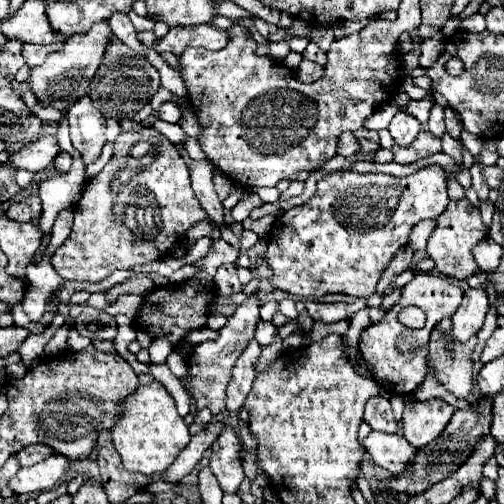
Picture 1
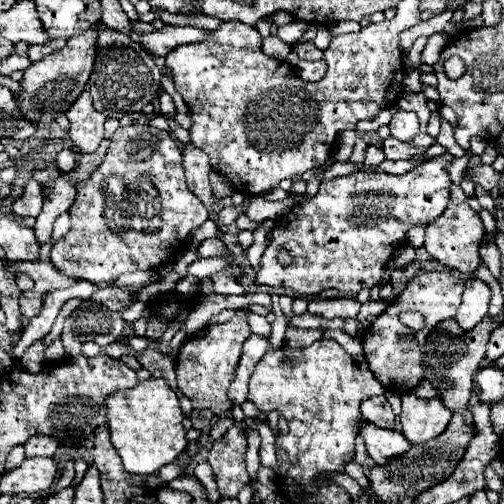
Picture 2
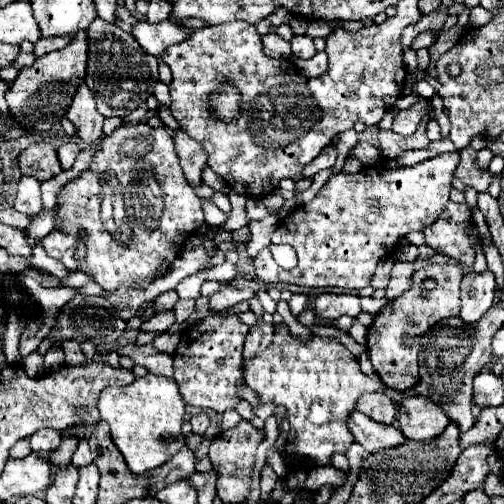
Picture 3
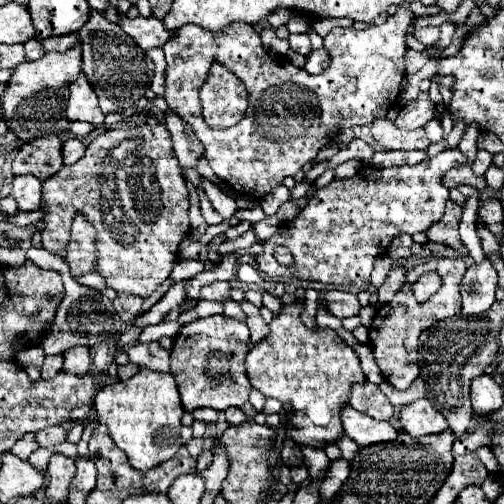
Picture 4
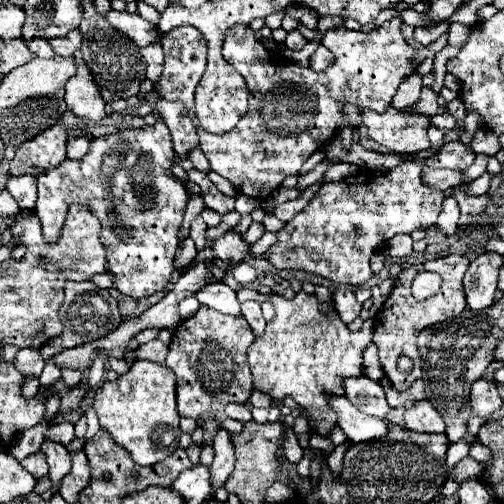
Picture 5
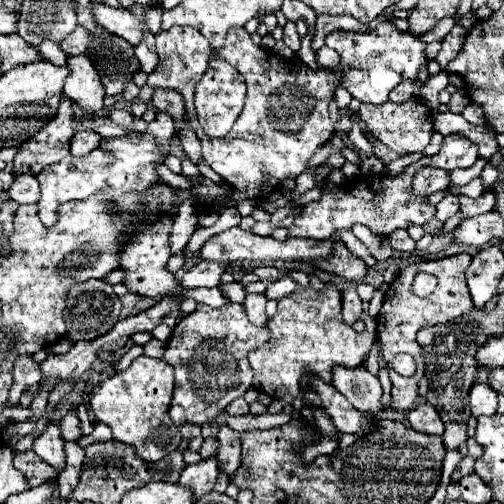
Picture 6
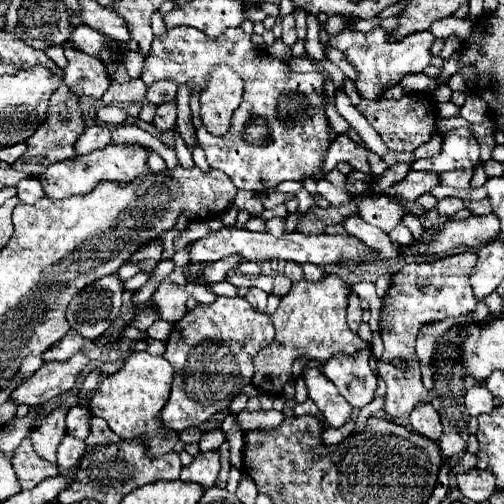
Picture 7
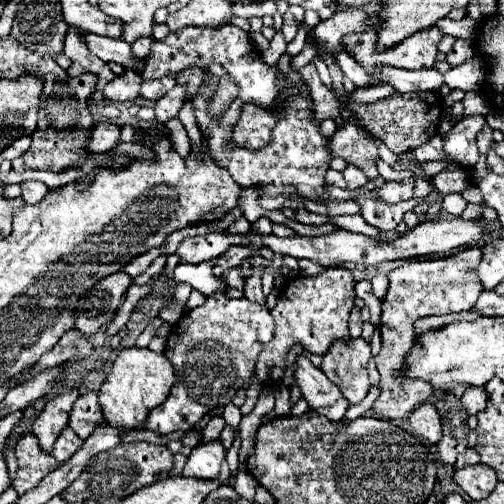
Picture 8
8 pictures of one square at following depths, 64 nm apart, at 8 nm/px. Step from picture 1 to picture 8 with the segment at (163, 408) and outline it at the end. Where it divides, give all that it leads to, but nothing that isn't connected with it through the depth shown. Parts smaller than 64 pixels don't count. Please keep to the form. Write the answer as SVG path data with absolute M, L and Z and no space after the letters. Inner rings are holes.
M124 348L118 352L118 358L102 382L98 396L100 396L100 408L104 412L104 420L118 428L120 432L130 432L136 428L142 428L144 420L148 418L148 412L156 406L160 406L174 384L174 372L168 358L160 352L152 352L148 348Z

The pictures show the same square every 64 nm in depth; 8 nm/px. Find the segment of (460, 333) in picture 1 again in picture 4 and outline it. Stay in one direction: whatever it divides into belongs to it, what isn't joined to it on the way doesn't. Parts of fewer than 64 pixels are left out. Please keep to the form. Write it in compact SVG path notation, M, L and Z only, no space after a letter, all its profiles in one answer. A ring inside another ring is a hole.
M488 260L482 264L474 264L466 270L460 294L462 294L462 312L466 316L480 316L484 314L490 304L496 300L496 270Z

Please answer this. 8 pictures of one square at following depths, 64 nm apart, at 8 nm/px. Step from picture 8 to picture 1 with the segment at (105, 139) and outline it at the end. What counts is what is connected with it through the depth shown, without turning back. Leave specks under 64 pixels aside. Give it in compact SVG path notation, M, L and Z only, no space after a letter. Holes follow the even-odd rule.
M60 152L60 154L54 158L54 168L56 168L56 172L64 174L64 172L70 170L70 166L72 166L72 156L70 156L70 154Z

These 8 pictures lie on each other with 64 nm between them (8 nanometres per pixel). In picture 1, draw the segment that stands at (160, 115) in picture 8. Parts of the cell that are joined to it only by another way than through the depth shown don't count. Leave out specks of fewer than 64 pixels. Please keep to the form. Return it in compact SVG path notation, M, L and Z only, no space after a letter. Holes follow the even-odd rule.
M140 128L138 132L122 132L120 138L116 140L114 150L116 150L116 152L114 152L114 156L110 158L110 162L106 164L106 168L104 168L92 182L88 182L88 186L84 188L82 198L80 198L78 204L74 206L74 226L72 226L72 232L70 232L70 236L66 238L66 242L64 242L64 244L54 252L54 256L52 256L52 266L54 266L54 270L56 270L64 280L100 282L100 280L104 280L106 276L110 276L114 270L132 270L132 268L138 266L138 264L148 264L148 262L160 260L160 258L164 258L174 246L178 246L180 240L184 240L184 234L186 234L186 230L188 230L192 224L196 224L196 222L200 222L200 220L206 220L206 212L204 212L204 208L200 206L200 202L196 200L196 196L194 196L194 192L192 192L190 184L188 184L188 166L186 166L186 162L182 160L178 148L176 148L164 134L160 134L156 128Z

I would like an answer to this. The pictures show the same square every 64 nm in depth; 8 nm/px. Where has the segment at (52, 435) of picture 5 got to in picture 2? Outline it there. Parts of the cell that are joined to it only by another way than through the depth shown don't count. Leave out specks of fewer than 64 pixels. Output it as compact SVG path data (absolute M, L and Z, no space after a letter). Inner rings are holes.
M32 436L32 440L28 440L28 444L24 446L26 450L26 458L32 456L54 456L58 450L58 442L52 436Z

